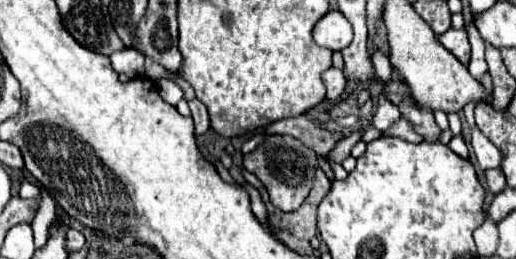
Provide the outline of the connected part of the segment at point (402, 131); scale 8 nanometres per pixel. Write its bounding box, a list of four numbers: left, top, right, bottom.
[382,118,423,144]

